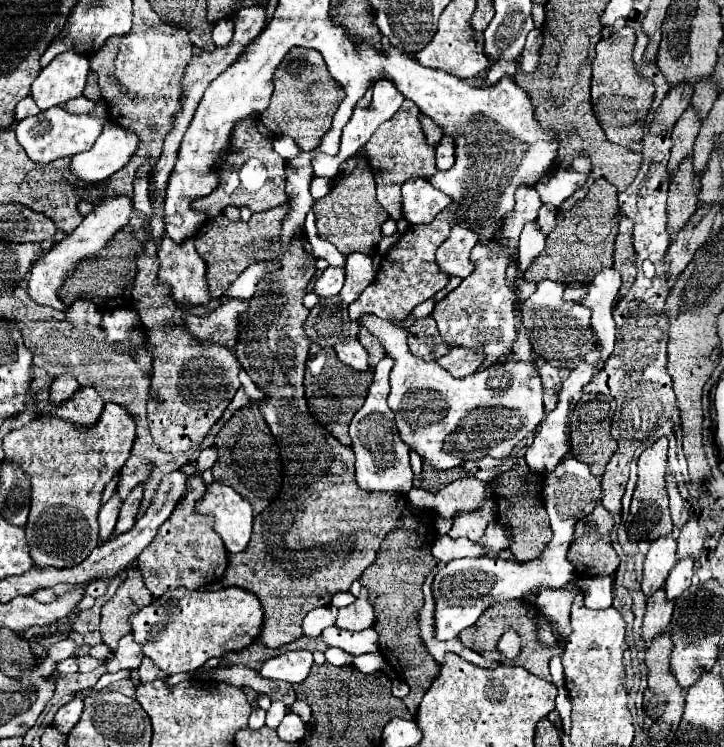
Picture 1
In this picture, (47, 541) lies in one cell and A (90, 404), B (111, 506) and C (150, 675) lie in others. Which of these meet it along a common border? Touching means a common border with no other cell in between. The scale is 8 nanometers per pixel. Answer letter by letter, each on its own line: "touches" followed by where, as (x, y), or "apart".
A: touches (71, 422)
B: touches (98, 523)
C: apart

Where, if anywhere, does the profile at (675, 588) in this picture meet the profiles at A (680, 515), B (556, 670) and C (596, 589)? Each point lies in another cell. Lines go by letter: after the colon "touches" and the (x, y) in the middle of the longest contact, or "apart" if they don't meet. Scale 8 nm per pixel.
A: apart
B: apart
C: apart

